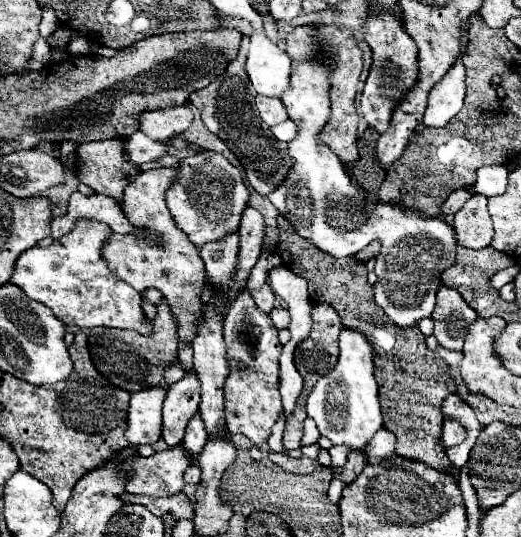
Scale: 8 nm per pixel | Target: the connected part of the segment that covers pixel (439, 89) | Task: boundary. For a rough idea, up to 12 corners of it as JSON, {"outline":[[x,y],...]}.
{"outline":[[463,24],[463,50],[451,72],[431,90],[423,124],[441,128],[465,98],[463,54],[469,36]]}

